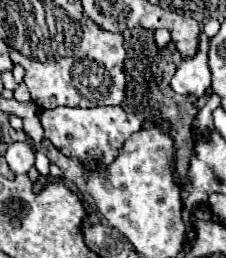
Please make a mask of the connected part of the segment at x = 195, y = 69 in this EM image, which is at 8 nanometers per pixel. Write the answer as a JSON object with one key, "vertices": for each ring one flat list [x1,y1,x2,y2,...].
{"vertices":[[200,33,200,49,192,59,184,59,172,81,170,89,178,95,194,95,204,97,210,87,210,69,208,69,208,37]]}

